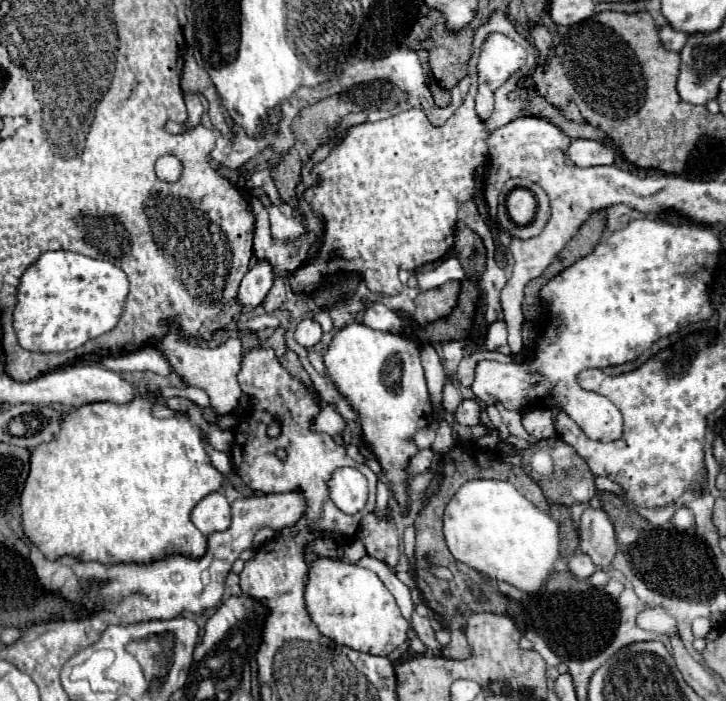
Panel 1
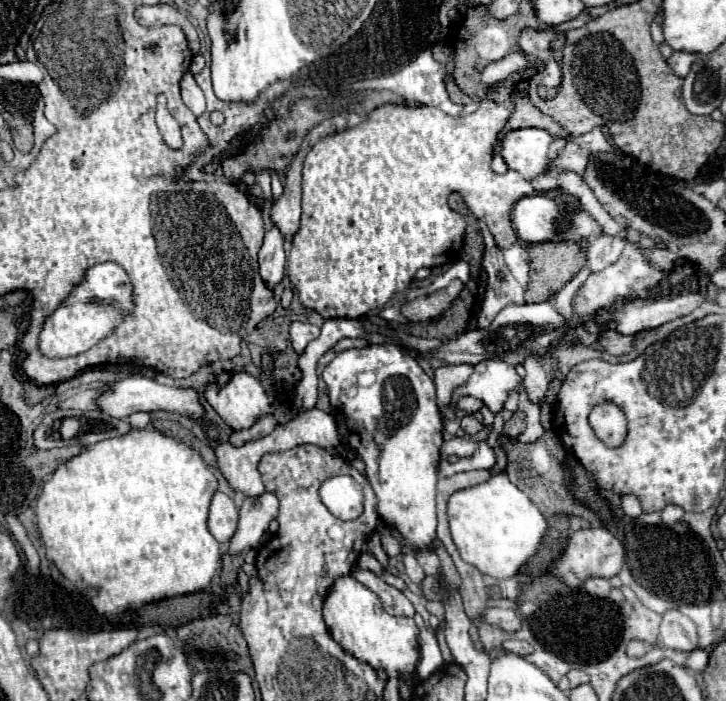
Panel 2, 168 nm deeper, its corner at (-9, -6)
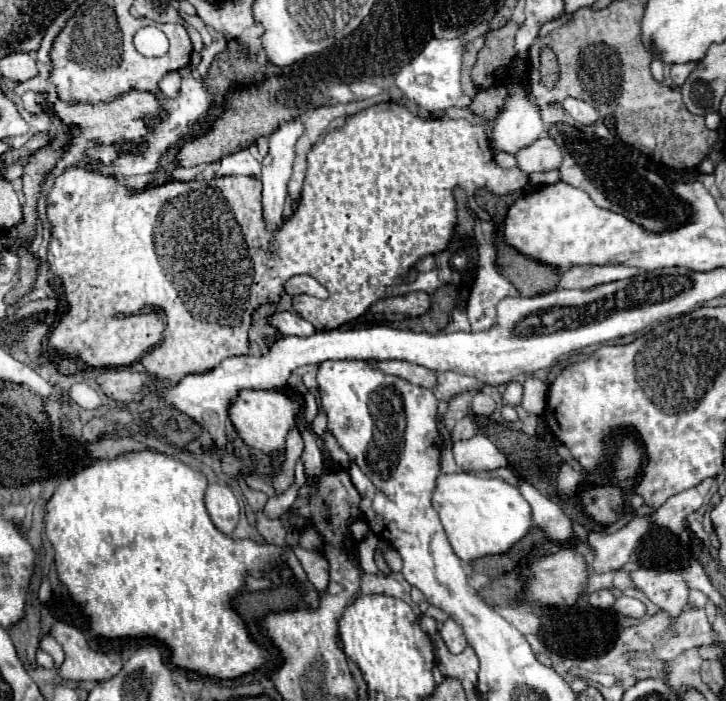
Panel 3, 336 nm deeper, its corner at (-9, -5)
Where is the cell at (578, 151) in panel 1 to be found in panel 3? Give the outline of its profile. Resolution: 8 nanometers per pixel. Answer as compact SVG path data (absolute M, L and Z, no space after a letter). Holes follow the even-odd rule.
M544 136L538 142L534 142L534 146L520 150L516 154L516 160L518 160L518 168L526 176L532 176L536 172L558 170L562 164L562 150L550 136Z

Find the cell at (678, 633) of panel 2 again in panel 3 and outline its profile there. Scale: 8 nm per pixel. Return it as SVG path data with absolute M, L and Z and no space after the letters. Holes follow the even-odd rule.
M640 568L640 570L634 570L630 578L672 620L682 614L688 600L688 586L682 580L680 572Z

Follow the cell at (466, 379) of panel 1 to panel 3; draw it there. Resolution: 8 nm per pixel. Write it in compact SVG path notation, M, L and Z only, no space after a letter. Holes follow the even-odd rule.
M386 360L386 362L378 362L382 366L382 370L386 370L386 374L398 374L400 378L406 378L408 382L416 384L416 386L424 386L424 388L434 388L438 384L436 380L436 372L418 366L418 364L410 364L404 360Z

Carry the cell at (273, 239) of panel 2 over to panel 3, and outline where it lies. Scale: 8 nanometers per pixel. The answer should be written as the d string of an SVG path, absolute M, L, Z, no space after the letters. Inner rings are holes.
M296 118L292 122L286 122L282 124L268 140L270 140L270 152L268 156L262 160L262 184L264 184L264 190L262 190L262 208L264 208L264 222L266 222L266 228L268 232L276 232L282 222L284 222L284 204L286 204L286 184L288 184L288 178L292 174L292 162L294 162L294 144L298 140L298 136L302 134L302 120Z

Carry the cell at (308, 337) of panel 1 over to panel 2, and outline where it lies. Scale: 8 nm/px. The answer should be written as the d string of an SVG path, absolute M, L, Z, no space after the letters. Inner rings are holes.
M300 321L290 323L290 343L298 355L302 355L306 345L312 339L316 339L318 335L320 335L320 327L316 327L312 323L300 323Z

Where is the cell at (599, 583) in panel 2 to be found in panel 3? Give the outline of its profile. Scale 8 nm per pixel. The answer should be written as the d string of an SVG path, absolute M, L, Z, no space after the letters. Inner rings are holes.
M606 588L606 590L598 590L598 592L592 592L590 596L590 604L594 608L610 608L614 604L614 594Z

